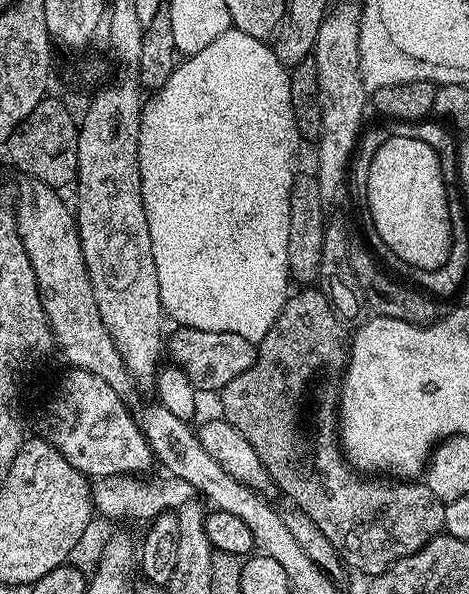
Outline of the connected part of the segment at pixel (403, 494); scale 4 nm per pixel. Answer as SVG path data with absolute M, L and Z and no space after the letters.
M300 289L297 295L296 292L289 294L287 301L284 303L283 311L281 311L272 328L266 333L266 337L256 348L254 365L250 365L250 369L246 369L246 373L238 373L238 377L234 377L234 381L230 381L230 385L226 385L218 393L218 399L220 399L221 405L224 406L222 415L223 418L227 419L231 427L238 429L238 433L242 433L242 437L246 437L246 441L250 441L250 445L254 445L262 465L268 470L271 482L275 486L277 483L297 503L295 506L308 515L310 521L322 531L326 540L330 541L330 545L334 547L340 559L347 566L349 563L354 570L361 571L365 577L380 575L390 565L394 565L394 561L398 561L402 557L410 557L410 553L418 553L418 549L422 549L422 545L426 545L435 535L439 535L444 531L445 504L438 497L434 497L434 493L428 488L427 482L381 481L376 477L365 477L363 474L357 473L352 464L345 459L340 446L340 433L338 430L338 392L344 378L344 371L348 367L350 335L349 332L344 332L343 325L345 326L345 324L342 322L341 316L336 314L331 298L323 290L320 290L321 292L308 290L312 289Z

